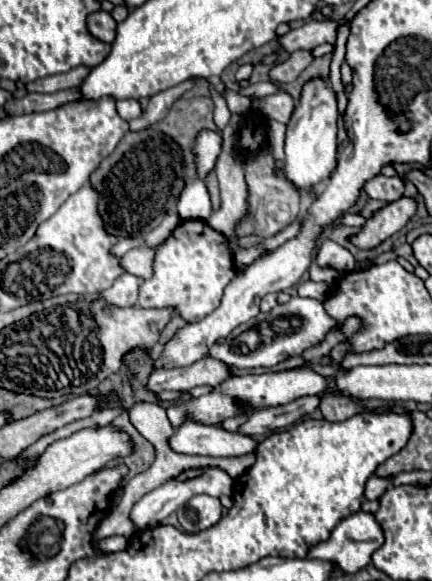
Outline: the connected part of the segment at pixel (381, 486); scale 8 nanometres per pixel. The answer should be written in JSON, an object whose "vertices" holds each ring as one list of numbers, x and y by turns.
{"vertices":[[372,476,372,478,366,482,364,498,366,498,366,500,378,500,378,498,384,494,386,486,388,486,388,480,378,478,378,476]]}

